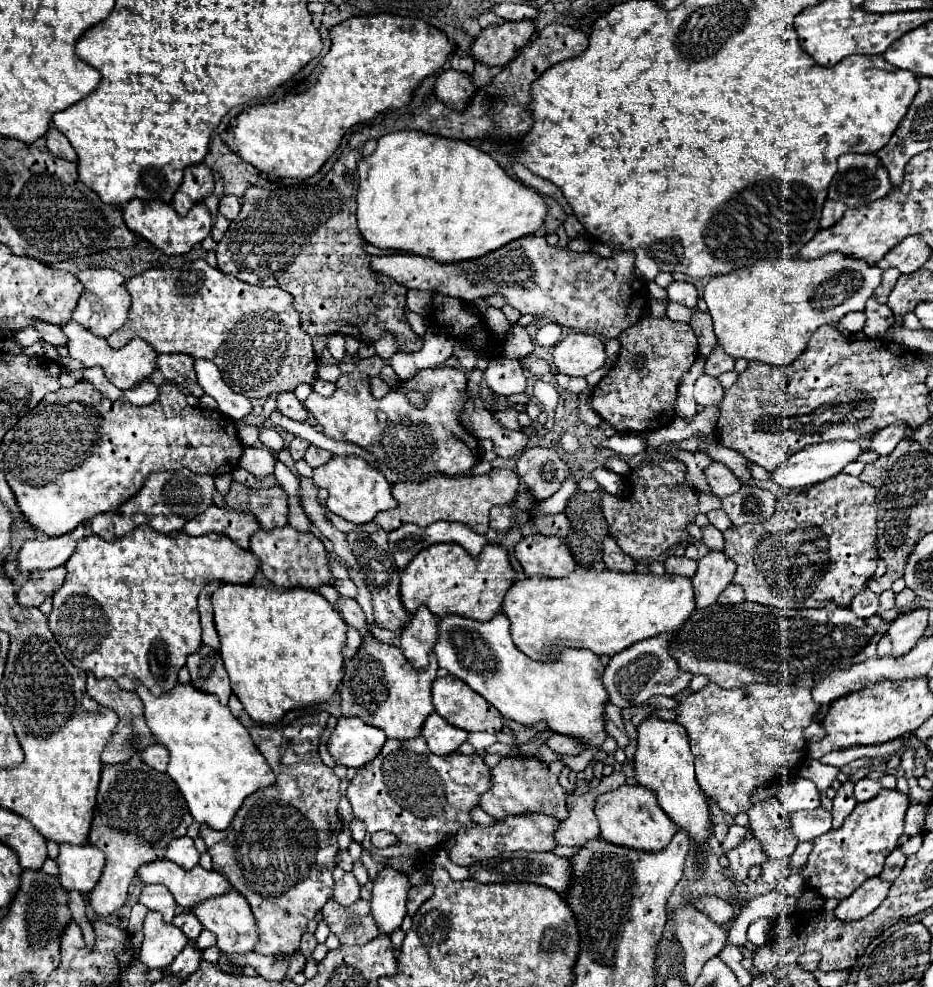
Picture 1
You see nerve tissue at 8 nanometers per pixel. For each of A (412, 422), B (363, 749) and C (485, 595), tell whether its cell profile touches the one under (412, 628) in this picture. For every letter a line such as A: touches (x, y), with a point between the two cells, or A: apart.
A: apart
B: apart
C: touches (427, 608)

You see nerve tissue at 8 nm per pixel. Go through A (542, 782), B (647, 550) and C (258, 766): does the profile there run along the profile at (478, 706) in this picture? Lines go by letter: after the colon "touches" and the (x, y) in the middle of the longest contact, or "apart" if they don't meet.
A: apart
B: apart
C: apart

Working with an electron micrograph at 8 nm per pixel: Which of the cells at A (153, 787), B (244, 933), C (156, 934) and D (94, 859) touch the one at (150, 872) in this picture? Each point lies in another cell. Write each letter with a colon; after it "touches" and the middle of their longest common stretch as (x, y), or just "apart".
A: touches (147, 863)
B: touches (211, 897)
C: apart
D: apart

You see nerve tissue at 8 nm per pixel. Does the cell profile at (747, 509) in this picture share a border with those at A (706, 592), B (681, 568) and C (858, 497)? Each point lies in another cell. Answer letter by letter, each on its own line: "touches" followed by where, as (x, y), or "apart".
A: apart
B: apart
C: touches (759, 521)

